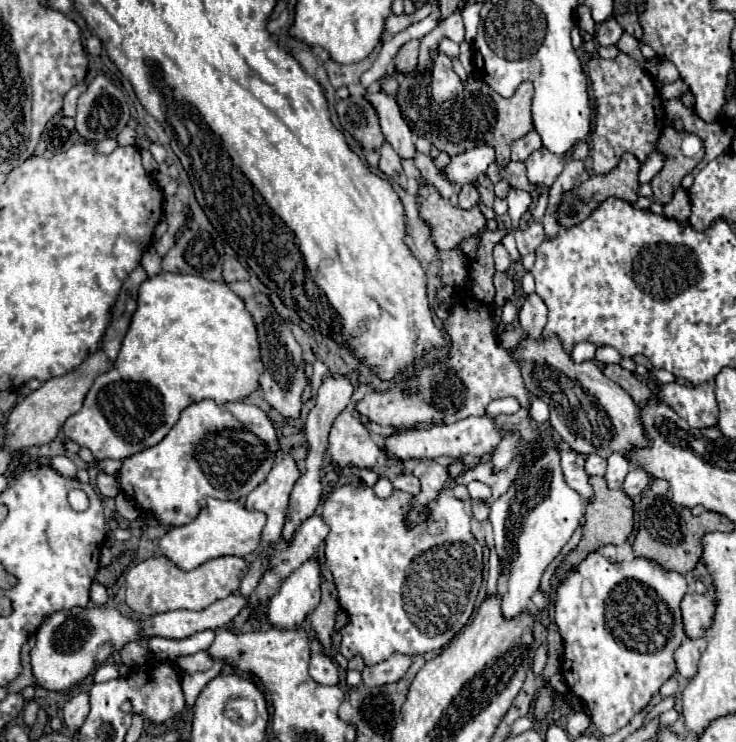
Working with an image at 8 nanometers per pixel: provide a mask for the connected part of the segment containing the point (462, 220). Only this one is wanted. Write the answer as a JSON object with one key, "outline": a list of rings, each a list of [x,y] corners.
{"outline":[[[422,183],[418,191],[420,201],[420,219],[424,219],[430,227],[430,239],[440,251],[448,251],[456,247],[462,239],[474,235],[484,227],[486,219],[480,211],[466,211],[450,205],[438,189],[430,183]]]}

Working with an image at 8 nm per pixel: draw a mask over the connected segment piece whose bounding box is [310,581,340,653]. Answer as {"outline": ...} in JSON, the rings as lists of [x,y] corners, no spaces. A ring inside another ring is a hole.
{"outline":[[[330,581],[322,583],[322,601],[320,605],[314,609],[314,613],[310,615],[310,623],[312,629],[316,633],[316,637],[320,639],[322,647],[326,653],[330,653],[330,637],[332,637],[332,629],[334,629],[334,617],[338,611],[338,601],[336,601],[336,587]]]}

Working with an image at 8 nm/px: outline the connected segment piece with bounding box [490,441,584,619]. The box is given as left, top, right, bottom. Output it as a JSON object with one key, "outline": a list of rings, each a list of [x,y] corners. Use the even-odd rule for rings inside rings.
{"outline":[[[548,441],[548,447],[538,461],[524,465],[518,481],[492,503],[490,523],[494,527],[494,543],[500,559],[498,597],[502,601],[502,615],[512,619],[520,615],[536,593],[546,567],[568,543],[584,515],[582,497],[568,487],[562,477],[558,445]]]}

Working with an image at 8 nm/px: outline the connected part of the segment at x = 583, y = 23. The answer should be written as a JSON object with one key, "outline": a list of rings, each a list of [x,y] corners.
{"outline":[[[584,5],[578,7],[578,25],[580,25],[582,29],[586,29],[588,33],[594,33],[594,21],[592,21],[592,17],[590,17],[588,7],[584,7]]]}

